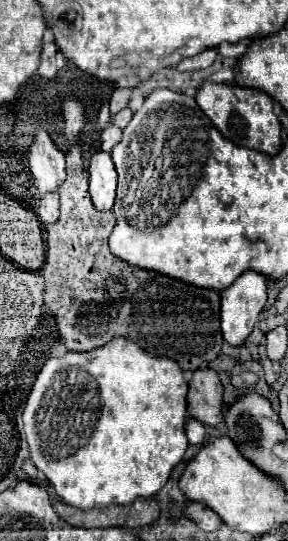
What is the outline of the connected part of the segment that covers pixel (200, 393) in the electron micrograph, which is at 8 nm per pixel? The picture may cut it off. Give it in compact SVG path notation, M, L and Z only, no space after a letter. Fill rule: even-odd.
M194 371L188 389L188 413L208 427L222 423L222 383L216 371Z

